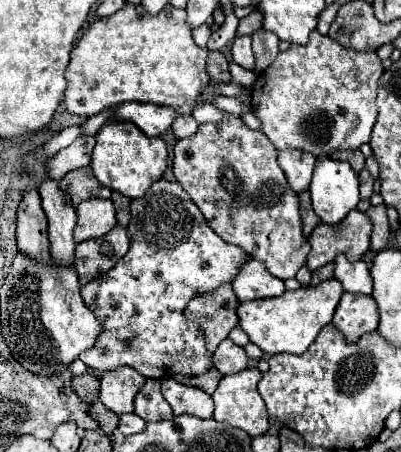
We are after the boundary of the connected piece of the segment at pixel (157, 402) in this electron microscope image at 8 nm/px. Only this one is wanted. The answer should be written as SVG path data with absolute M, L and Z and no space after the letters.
M146 380L142 390L136 394L136 414L144 418L146 422L158 422L158 420L170 420L174 414L170 410L170 404L164 400L160 392L162 380Z

